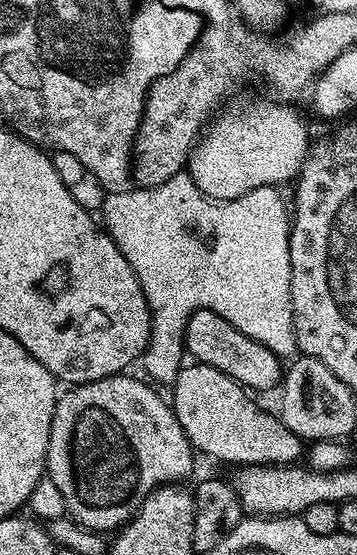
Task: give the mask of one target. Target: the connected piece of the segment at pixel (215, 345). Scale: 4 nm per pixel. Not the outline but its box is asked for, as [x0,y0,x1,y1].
[181,309,285,392]

